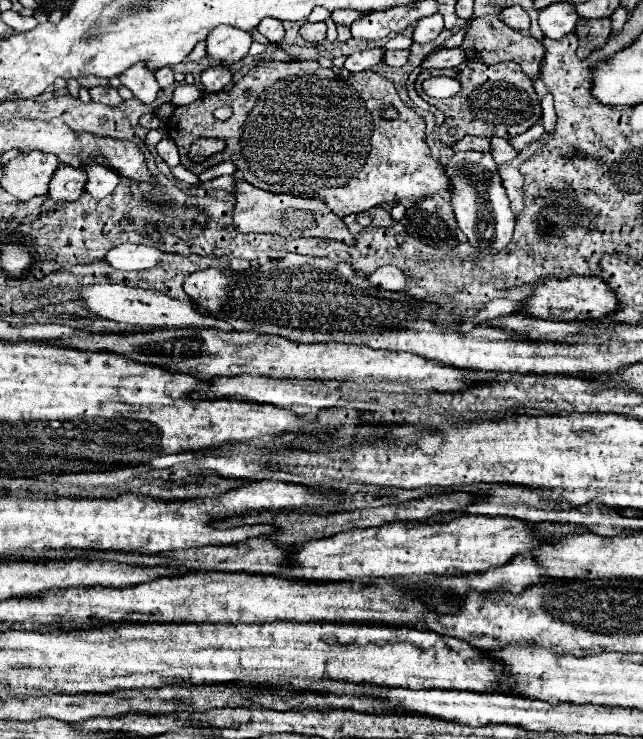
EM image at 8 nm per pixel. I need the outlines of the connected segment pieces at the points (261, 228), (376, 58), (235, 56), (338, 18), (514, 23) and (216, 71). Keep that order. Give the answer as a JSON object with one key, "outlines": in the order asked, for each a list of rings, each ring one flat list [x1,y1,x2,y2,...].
{"outlines":[[[237,180,235,198,237,204,235,204,233,220,239,232,265,232,265,234,279,234,285,238,329,238,329,240,345,242,349,246,355,244,355,236,349,232,345,222,339,216,335,216,321,200,265,192,253,188,245,180]],[[367,48,363,52,347,56,345,68,349,72,363,72,363,70,371,70,381,60,383,60,383,48]],[[219,26,207,36,207,56,223,66,231,66,241,62,251,46,251,34,243,30,235,30,231,26]],[[335,10,335,12,331,14,333,22,335,22,335,24,343,24,343,26,351,26,359,16,361,16,361,14,355,12,355,10]],[[521,6,503,8,501,20,513,30,519,30,519,32,527,32,529,30,529,14]],[[213,66,213,68,207,68,203,74,201,74,201,84,203,84,203,92,201,94,215,94,215,92,221,92,229,82,231,82,231,72,223,66]]]}

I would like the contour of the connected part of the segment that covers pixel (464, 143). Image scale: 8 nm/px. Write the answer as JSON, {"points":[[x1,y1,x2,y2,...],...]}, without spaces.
{"points":[[465,136,463,140,459,140,455,146,453,146,455,152,461,152,461,150,481,150,481,152,489,152,491,146,489,146,489,138,479,138,479,136]]}

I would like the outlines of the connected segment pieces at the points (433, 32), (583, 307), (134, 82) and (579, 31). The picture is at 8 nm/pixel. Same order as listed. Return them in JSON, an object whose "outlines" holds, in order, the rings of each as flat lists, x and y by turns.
{"outlines":[[[437,12,433,16,427,16,423,20,417,22,415,30,413,30,413,42,425,44,425,42,433,42,443,30,443,16]],[[571,276,567,280,557,280,557,278,547,278,535,286,533,296,521,306,521,312,533,316,533,318,543,318,543,320,593,320,601,316,615,314,619,310,617,306,617,296,611,292,611,288,595,278,595,276]],[[135,64,131,68,127,68,121,76,119,76,121,84,127,86,143,104,151,104,159,92,159,84,153,76,151,70,145,68,145,64]],[[599,18,599,20,579,20,575,26,575,34,579,38,579,48,577,56,587,58,593,50,599,50,605,46,609,34,611,34,611,20,609,18]]]}

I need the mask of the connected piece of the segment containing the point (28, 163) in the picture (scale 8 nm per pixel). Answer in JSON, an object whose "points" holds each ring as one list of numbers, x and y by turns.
{"points":[[31,152,29,156,11,158,3,166,1,188,19,200,29,200,47,194,47,184,59,168,57,156]]}

